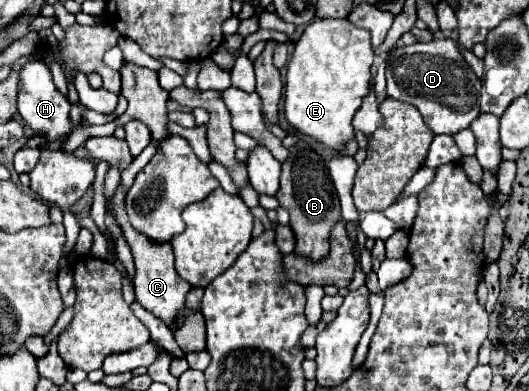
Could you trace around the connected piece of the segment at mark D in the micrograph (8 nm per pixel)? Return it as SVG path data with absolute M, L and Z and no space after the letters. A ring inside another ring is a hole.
M435 39L433 49L393 49L387 57L387 95L415 105L435 135L455 135L457 131L467 129L481 113L481 79L473 73L459 53L457 43L451 39Z

